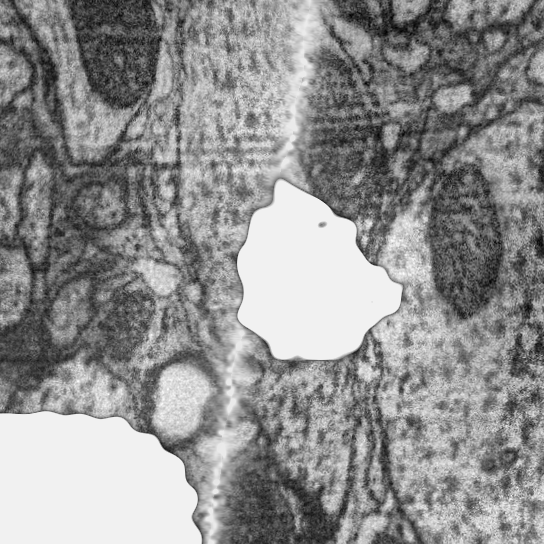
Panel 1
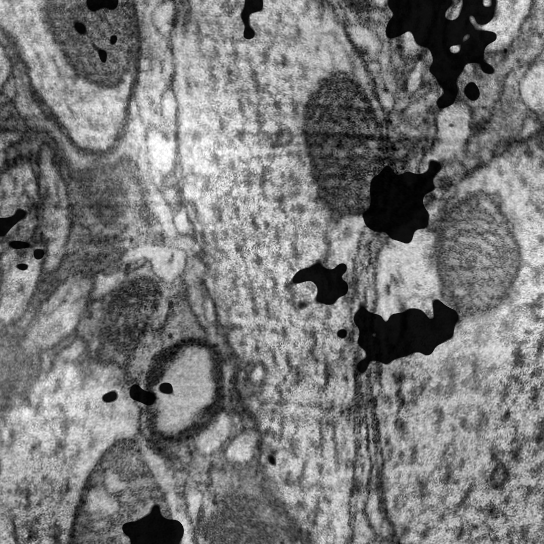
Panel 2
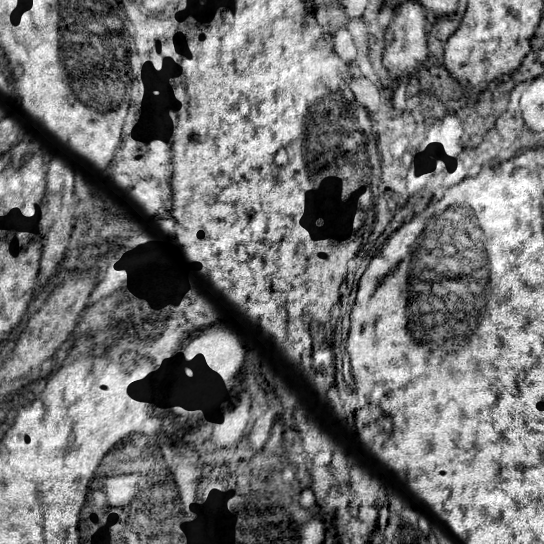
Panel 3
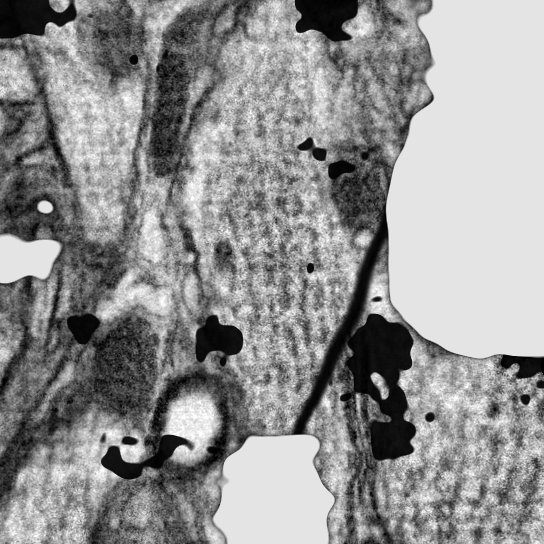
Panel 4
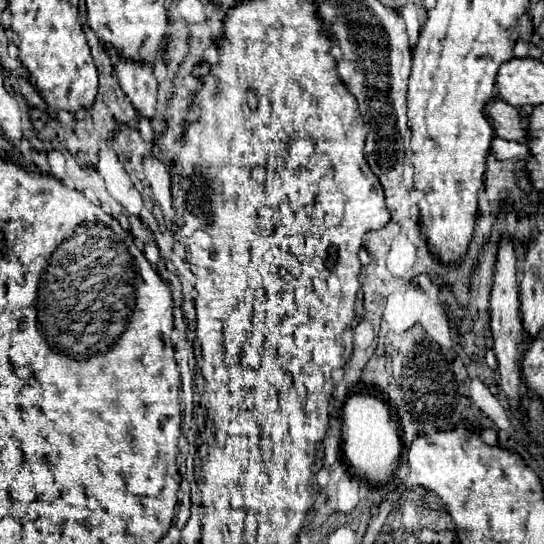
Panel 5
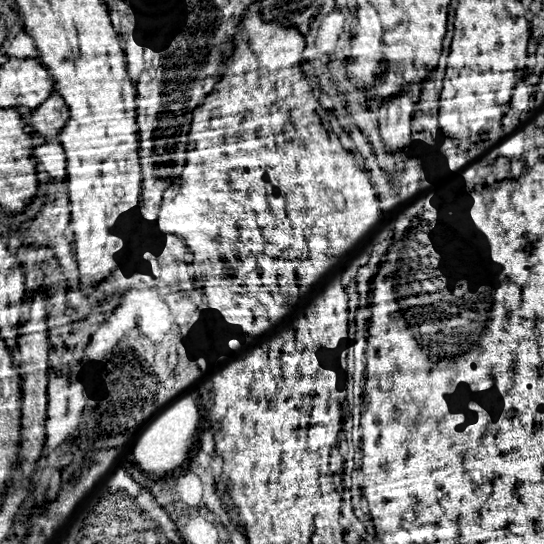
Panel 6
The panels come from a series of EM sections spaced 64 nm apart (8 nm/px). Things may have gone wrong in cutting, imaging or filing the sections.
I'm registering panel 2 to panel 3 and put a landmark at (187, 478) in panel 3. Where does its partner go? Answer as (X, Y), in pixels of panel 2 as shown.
(172, 490)

